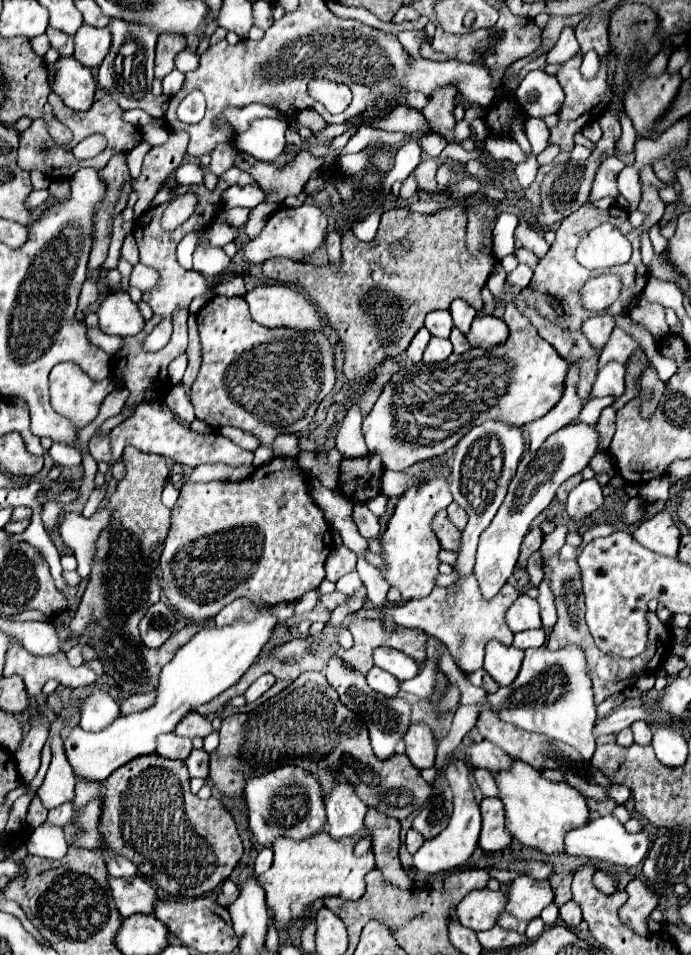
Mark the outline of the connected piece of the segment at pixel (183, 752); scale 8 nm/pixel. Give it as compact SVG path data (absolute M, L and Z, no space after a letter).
M162 734L158 736L158 748L156 754L172 758L172 760L186 760L186 756L192 752L192 740L182 738L176 734Z

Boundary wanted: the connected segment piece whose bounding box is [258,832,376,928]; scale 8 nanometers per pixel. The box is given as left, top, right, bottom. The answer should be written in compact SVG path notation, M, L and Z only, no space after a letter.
M320 832L320 836L310 836L306 840L286 840L278 838L272 844L274 862L268 872L260 874L258 880L266 890L266 902L274 908L276 924L282 928L290 920L304 918L306 908L314 900L322 900L324 896L338 896L344 900L360 900L366 890L366 874L376 868L376 860L372 850L356 856L354 840L334 840L328 832Z

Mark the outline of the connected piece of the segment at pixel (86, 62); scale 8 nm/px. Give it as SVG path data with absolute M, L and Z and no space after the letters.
M84 24L74 36L74 44L74 58L86 68L98 68L110 50L112 36L108 28L94 28Z

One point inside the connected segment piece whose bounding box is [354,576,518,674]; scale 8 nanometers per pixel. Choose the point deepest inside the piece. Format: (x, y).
(463, 620)

